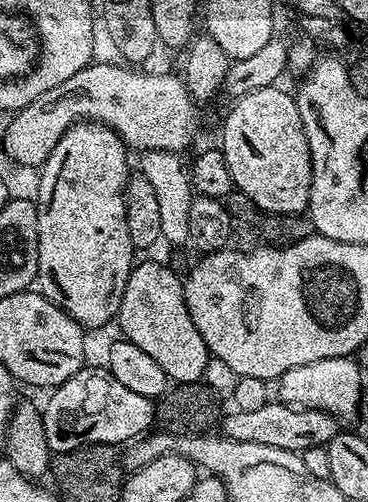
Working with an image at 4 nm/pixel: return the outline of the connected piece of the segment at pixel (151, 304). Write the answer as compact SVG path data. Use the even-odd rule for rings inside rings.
M145 260L134 263L129 271L127 286L123 290L123 298L119 302L119 310L115 317L116 323L121 323L120 335L131 341L139 350L144 350L150 358L159 362L163 374L174 385L196 384L207 370L207 362L211 359L209 347L203 342L199 330L195 330L195 322L191 322L191 314L185 305L185 293L182 277L176 276L165 264L157 260Z

